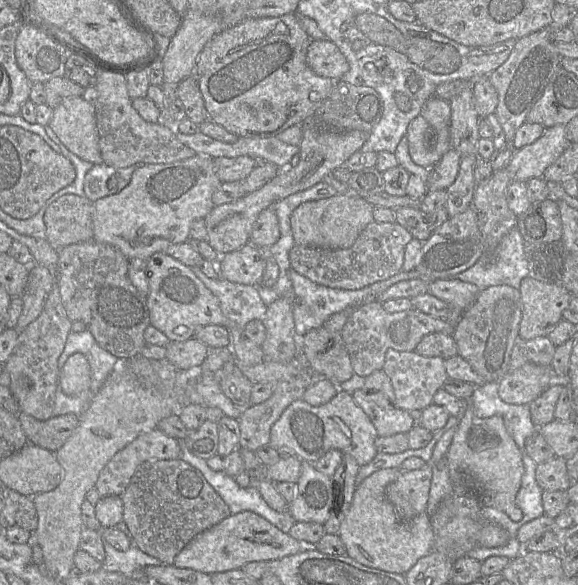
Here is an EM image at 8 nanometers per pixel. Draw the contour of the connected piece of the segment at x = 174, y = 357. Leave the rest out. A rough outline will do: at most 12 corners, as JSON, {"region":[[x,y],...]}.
{"region":[[190,338],[169,342],[166,360],[179,370],[199,367],[209,347]]}

